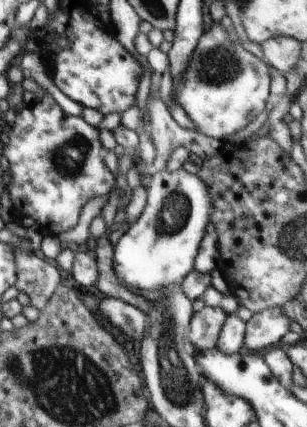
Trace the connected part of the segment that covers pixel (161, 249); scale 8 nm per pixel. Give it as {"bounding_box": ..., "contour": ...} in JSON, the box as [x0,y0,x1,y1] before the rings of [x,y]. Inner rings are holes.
{"bounding_box":[114,168,213,291],"contour":[[[183,168],[174,172],[155,172],[150,179],[147,193],[146,208],[114,247],[114,272],[123,283],[132,285],[139,291],[161,289],[169,284],[180,284],[185,279],[193,270],[199,243],[205,235],[213,209],[213,200],[207,184],[198,175],[191,174]]]}

